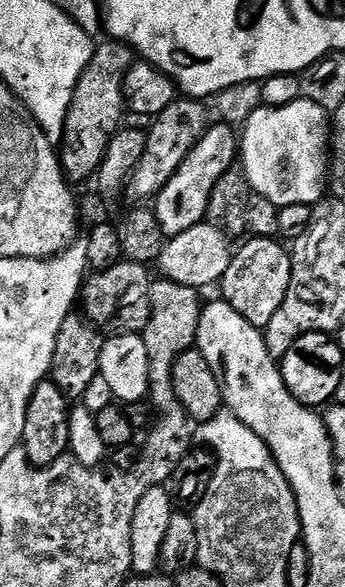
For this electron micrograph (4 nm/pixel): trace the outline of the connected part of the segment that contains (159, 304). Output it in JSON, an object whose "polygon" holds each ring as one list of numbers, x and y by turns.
{"polygon":[[157,278,152,285,152,316,144,327,142,336,149,357,149,381,147,398,152,401,152,407,160,414,160,424,148,435,148,444,141,446,138,453,143,455,144,463,153,472,177,470,178,465,191,450,194,431,185,413,184,406,174,393,172,370,176,358,186,350,191,350,195,344,195,333,201,313,202,300,199,290,176,284,167,278]]}

